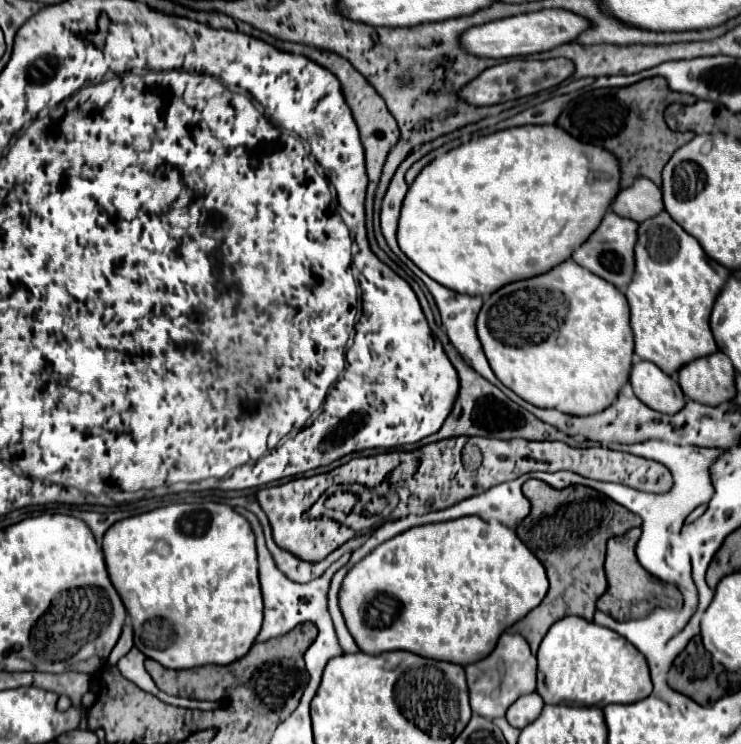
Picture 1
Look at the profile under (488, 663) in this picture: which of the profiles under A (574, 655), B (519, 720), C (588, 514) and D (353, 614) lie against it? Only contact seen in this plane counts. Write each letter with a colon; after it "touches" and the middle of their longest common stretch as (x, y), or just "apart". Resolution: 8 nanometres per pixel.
A: touches (536, 672)
B: touches (516, 701)
C: touches (524, 638)
D: touches (489, 652)

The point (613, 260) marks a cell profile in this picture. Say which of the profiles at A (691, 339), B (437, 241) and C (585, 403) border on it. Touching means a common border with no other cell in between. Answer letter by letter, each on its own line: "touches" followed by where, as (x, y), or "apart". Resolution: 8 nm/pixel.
A: touches (633, 257)
B: touches (590, 233)
C: touches (596, 274)

